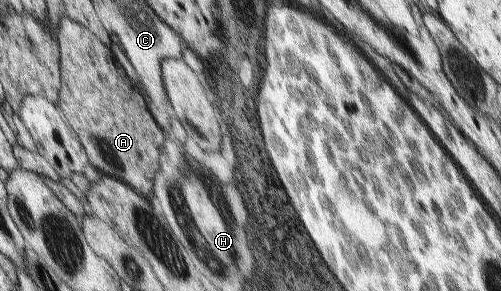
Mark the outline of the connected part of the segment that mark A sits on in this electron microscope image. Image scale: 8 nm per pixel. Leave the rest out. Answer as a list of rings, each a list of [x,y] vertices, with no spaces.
[[[66,16],[60,22],[60,34],[62,34],[64,88],[62,89],[62,102],[59,105],[65,118],[78,131],[88,151],[91,164],[100,173],[113,176],[116,180],[131,186],[143,197],[152,200],[155,193],[155,179],[160,171],[158,148],[164,144],[164,134],[156,126],[140,92],[132,86],[132,82],[124,74],[124,70],[114,62],[110,50],[108,50],[108,58],[106,58],[106,52],[102,50],[106,46],[102,44],[102,40],[93,30]]]

